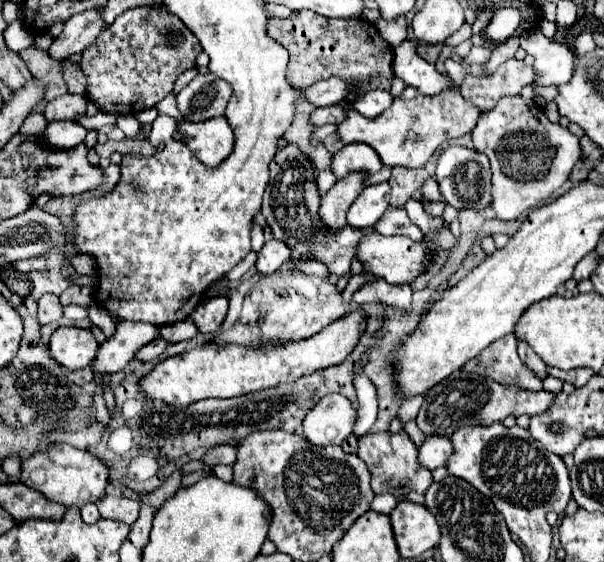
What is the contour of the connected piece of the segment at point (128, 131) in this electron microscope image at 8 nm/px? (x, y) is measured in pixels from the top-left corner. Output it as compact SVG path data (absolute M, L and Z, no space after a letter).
M132 114L119 115L117 119L117 126L128 137L134 137L140 131L142 124L132 116Z

